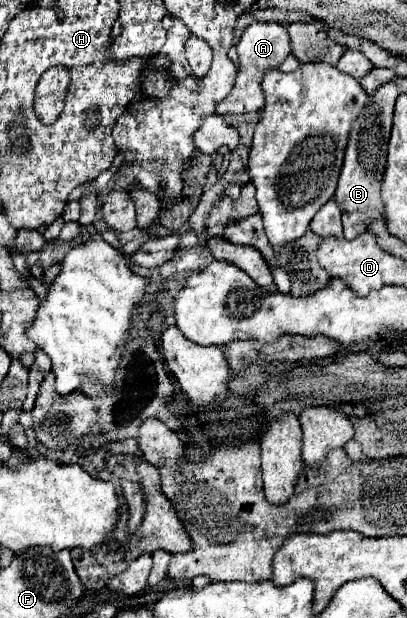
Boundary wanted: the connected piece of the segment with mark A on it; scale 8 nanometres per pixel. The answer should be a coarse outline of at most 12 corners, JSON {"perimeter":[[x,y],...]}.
{"perimeter":[[254,22],[236,44],[240,70],[218,114],[264,108],[262,78],[290,56],[288,26]]}

